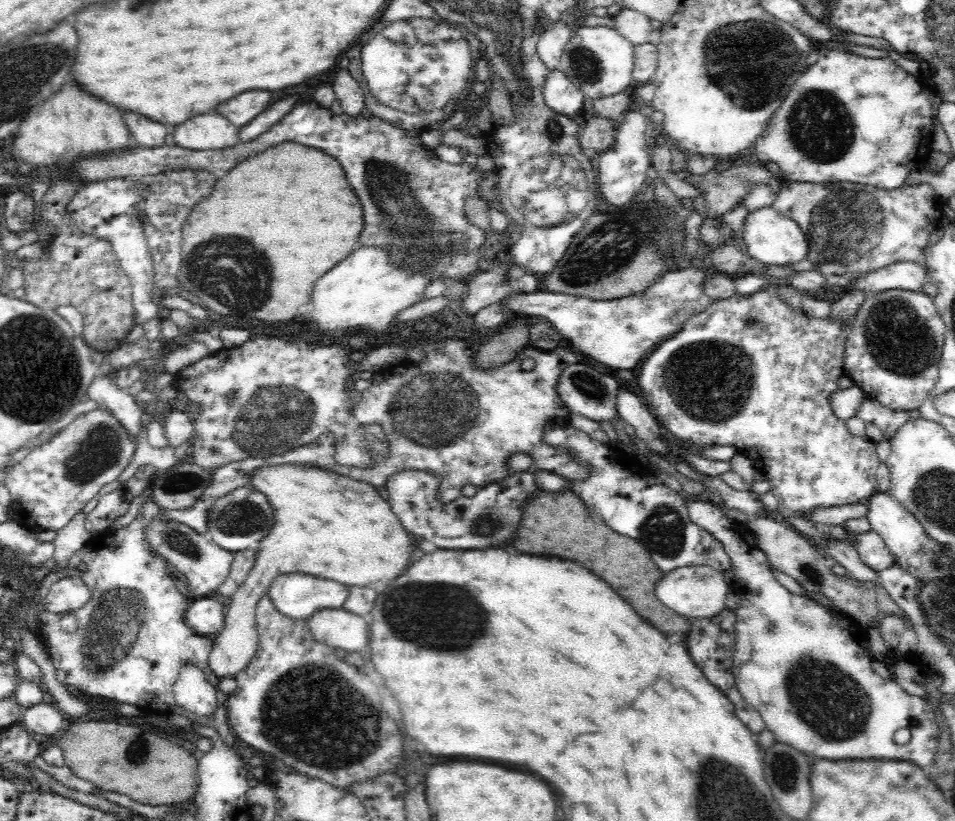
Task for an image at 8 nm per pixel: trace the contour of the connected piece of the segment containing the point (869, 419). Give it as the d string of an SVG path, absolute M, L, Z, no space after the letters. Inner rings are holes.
M864 399L856 407L854 417L862 422L872 423L880 429L881 436L884 438L894 436L897 428L910 419L919 418L919 410L894 411L882 406L877 400Z

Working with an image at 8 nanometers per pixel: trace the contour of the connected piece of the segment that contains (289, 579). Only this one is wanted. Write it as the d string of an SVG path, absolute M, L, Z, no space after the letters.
M292 573L274 578L267 594L272 599L276 609L284 616L305 620L313 612L323 608L341 608L341 604L347 599L348 587L334 580L317 577L316 575Z

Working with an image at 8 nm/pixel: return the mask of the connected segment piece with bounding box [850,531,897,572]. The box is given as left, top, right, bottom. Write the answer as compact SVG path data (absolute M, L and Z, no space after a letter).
M876 532L851 534L850 542L859 553L861 560L876 572L897 565L883 538Z

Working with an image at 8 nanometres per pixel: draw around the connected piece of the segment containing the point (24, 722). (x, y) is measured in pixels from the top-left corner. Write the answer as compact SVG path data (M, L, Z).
M49 699L25 709L20 725L27 731L42 734L42 736L50 736L65 726L62 712Z

